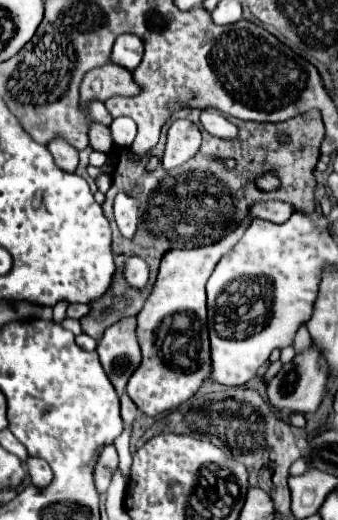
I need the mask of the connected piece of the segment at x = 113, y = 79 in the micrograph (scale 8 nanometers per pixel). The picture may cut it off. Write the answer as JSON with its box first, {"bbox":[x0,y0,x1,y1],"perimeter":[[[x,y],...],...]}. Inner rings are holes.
{"bbox":[81,63,141,105],"perimeter":[[[115,63],[91,69],[81,83],[81,103],[87,105],[91,99],[105,101],[113,95],[137,95],[141,87],[133,81],[131,71]]]}

